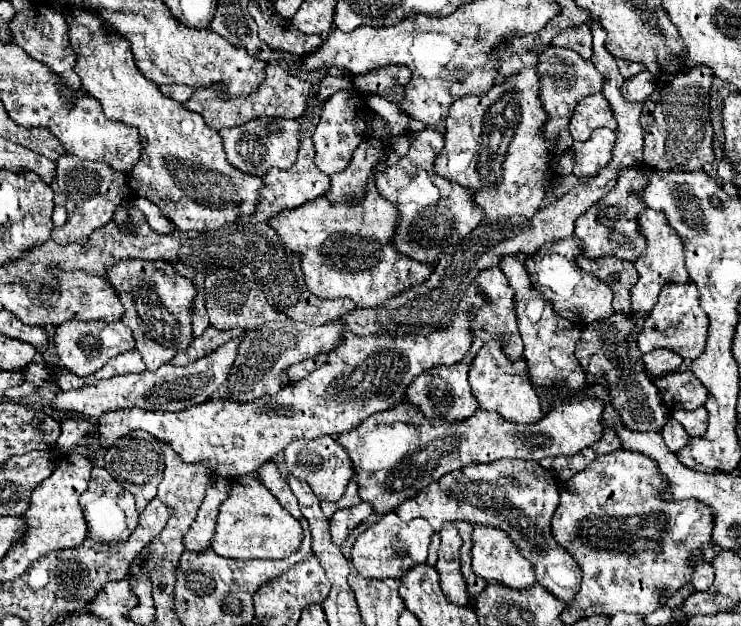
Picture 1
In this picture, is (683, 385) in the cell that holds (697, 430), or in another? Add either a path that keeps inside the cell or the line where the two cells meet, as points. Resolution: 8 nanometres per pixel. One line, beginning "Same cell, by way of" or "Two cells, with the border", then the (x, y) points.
Two cells, with the border (670, 413), (674, 412), (675, 410), (694, 410), (705, 406)

